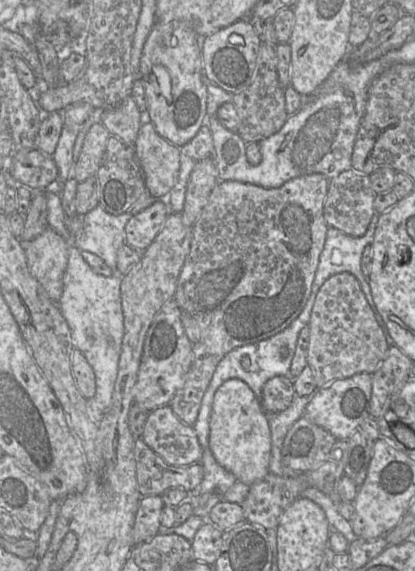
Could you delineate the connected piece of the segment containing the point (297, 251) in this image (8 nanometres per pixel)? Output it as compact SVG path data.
M314 173L293 178L278 188L263 188L254 184L242 183L238 181L218 181L216 186L211 191L199 219L192 227L193 232L190 251L181 269L174 294L174 300L181 311L191 315L200 327L200 338L192 346L193 362L191 368L186 376L183 386L175 392L175 395L168 404L175 415L183 423L190 426L195 424L204 393L207 390L213 373L218 363L228 352L237 347L252 344L272 337L287 328L302 312L311 294L312 284L318 267L320 254L324 248L324 243L329 228L324 218L324 202L327 196L329 182L330 180L325 175Z

